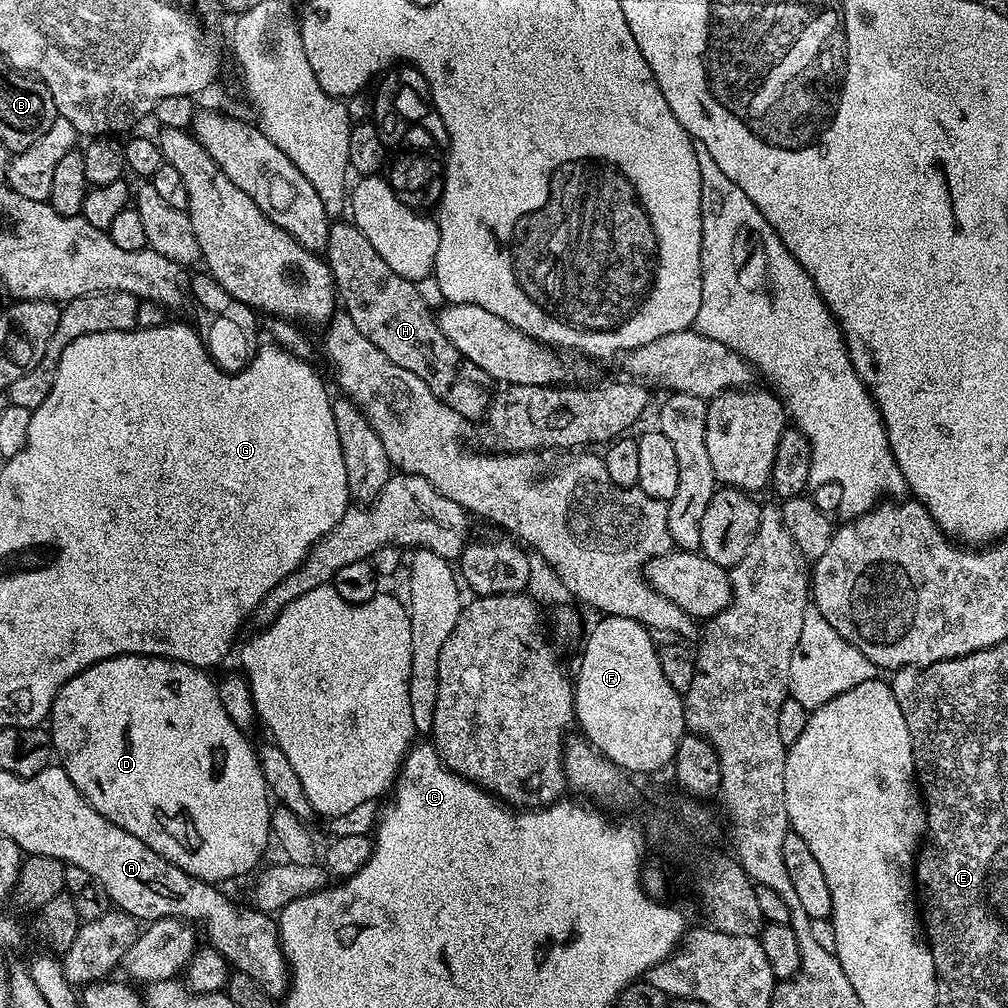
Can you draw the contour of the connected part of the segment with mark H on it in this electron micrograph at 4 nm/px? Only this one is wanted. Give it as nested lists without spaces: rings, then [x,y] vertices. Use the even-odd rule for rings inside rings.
[[[344,218],[329,223],[326,259],[332,267],[332,279],[336,282],[339,303],[350,322],[358,326],[360,333],[370,338],[370,342],[374,342],[374,346],[378,346],[378,350],[382,350],[386,358],[394,362],[394,366],[402,366],[402,370],[418,374],[418,378],[422,378],[422,382],[426,382],[426,386],[430,386],[432,393],[443,404],[450,406],[450,410],[454,410],[461,418],[479,421],[492,402],[494,382],[486,373],[478,370],[474,362],[470,362],[465,356],[458,354],[458,350],[454,350],[446,334],[442,334],[433,309],[428,308],[426,302],[419,297],[415,283],[396,274],[381,254],[374,250],[369,239],[362,234],[362,230]]]

